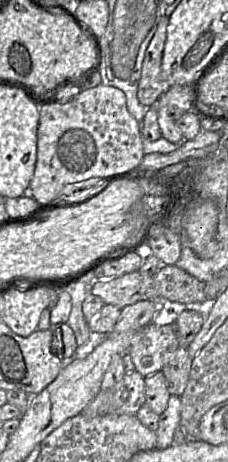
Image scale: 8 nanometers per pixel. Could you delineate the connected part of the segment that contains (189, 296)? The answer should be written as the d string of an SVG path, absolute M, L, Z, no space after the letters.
M161 265L153 275L142 275L139 271L124 274L110 280L100 280L93 283L91 294L99 297L106 305L119 309L142 300L152 300L156 303L175 301L186 304L187 310L199 310L205 316L205 309L210 309L212 302L207 301L205 283L199 281L176 265Z

